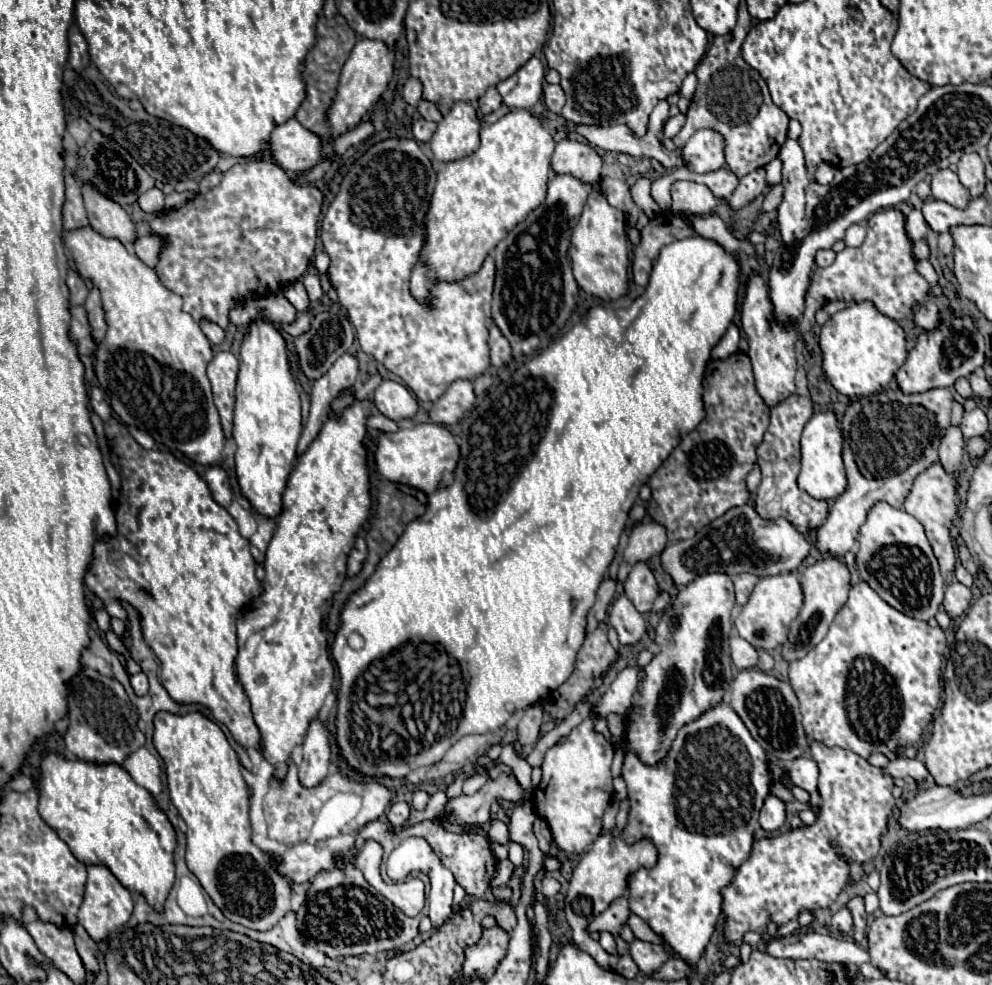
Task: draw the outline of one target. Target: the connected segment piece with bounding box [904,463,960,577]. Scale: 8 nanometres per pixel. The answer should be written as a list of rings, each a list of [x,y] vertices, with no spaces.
[[[934,463],[932,467],[928,467],[924,473],[920,473],[912,485],[910,495],[906,497],[904,509],[916,517],[924,531],[926,537],[932,545],[932,551],[940,563],[940,571],[944,577],[948,577],[950,573],[954,573],[954,563],[956,563],[956,549],[952,545],[952,537],[950,537],[950,527],[954,525],[954,521],[958,519],[958,511],[960,511],[960,499],[956,495],[956,473],[948,475],[940,463]]]

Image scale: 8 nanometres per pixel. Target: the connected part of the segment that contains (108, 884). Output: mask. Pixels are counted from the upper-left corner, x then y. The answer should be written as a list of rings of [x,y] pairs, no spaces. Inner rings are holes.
[[[88,865],[86,873],[88,873],[88,881],[78,911],[78,923],[88,931],[88,935],[94,941],[102,941],[110,931],[121,929],[127,924],[132,915],[132,895],[104,865]]]

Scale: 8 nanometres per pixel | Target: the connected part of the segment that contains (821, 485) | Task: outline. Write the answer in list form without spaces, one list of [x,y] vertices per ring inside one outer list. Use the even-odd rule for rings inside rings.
[[[818,413],[814,415],[800,439],[800,475],[798,475],[798,487],[806,491],[814,499],[834,501],[838,495],[844,493],[846,487],[846,473],[842,465],[842,435],[840,435],[840,423],[834,417],[834,413]]]

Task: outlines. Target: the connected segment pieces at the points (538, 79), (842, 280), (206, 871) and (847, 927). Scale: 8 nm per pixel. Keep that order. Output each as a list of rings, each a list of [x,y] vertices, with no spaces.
[[[532,57],[512,77],[500,81],[496,89],[506,107],[532,109],[542,97],[542,81],[544,81],[544,67],[538,57]]]
[[[882,209],[868,217],[868,235],[858,249],[844,249],[836,255],[836,261],[828,267],[818,267],[806,295],[806,311],[800,319],[800,333],[808,333],[814,325],[814,313],[830,301],[864,301],[876,297],[876,307],[880,313],[900,321],[908,319],[914,305],[926,301],[930,291],[926,279],[916,271],[916,259],[912,253],[912,241],[904,227],[904,213],[898,209]]]
[[[158,711],[154,715],[154,747],[166,767],[166,781],[172,803],[188,825],[186,831],[186,865],[198,877],[204,891],[222,909],[222,913],[244,927],[256,931],[272,929],[290,911],[290,883],[272,869],[268,853],[250,841],[250,795],[240,773],[240,761],[230,747],[224,731],[200,711],[174,715]]]
[[[840,909],[834,917],[832,917],[832,927],[840,933],[850,933],[852,931],[852,915],[848,909]]]

